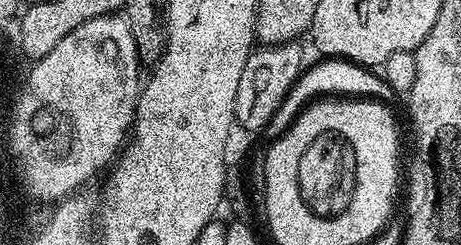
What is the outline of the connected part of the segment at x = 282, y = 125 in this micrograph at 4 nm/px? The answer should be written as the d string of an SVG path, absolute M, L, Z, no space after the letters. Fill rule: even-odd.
M327 57L318 61L319 63L313 66L310 64L300 75L298 81L290 87L289 93L286 94L273 117L264 127L263 135L268 138L267 140L274 141L282 136L308 103L322 97L362 97L381 101L394 98L394 91L389 88L388 83L370 68L362 67L346 59Z

